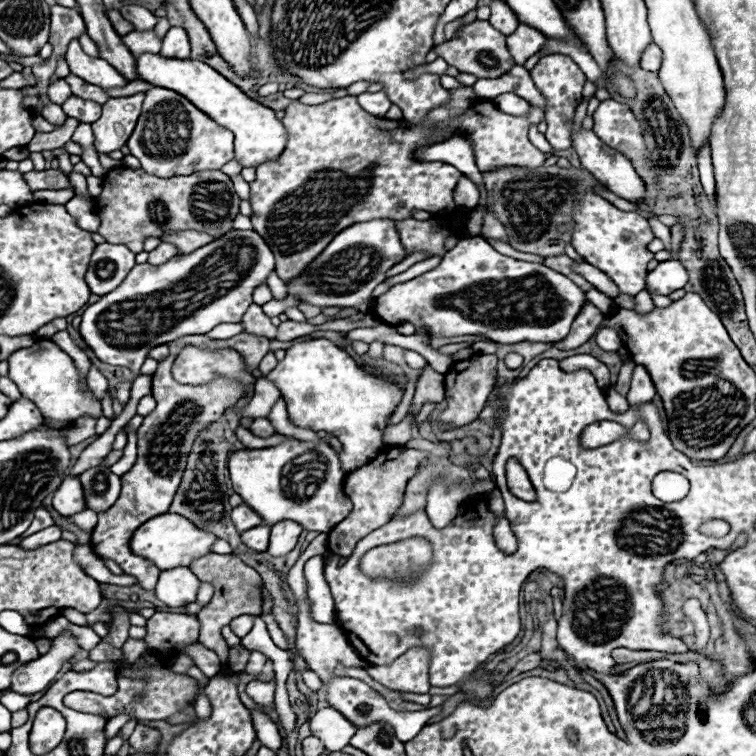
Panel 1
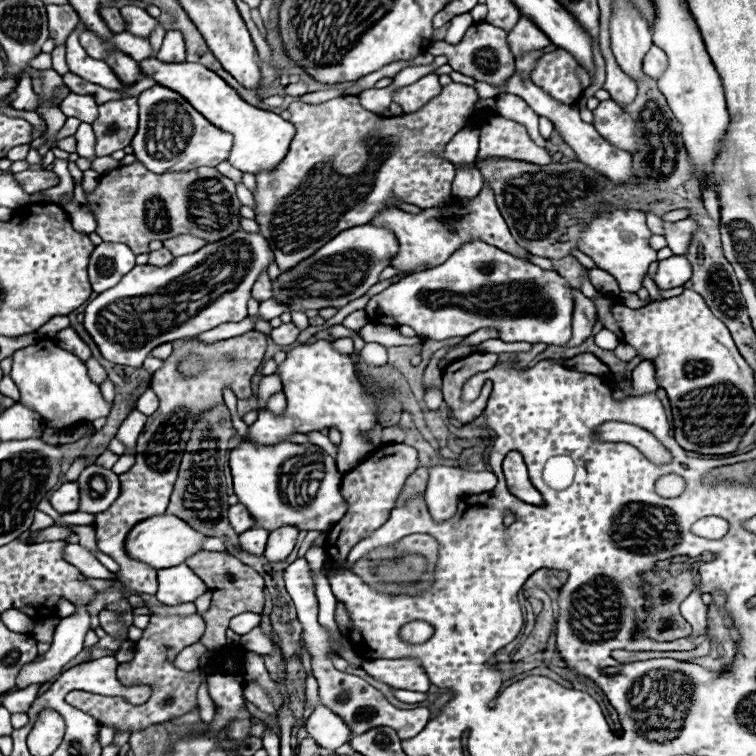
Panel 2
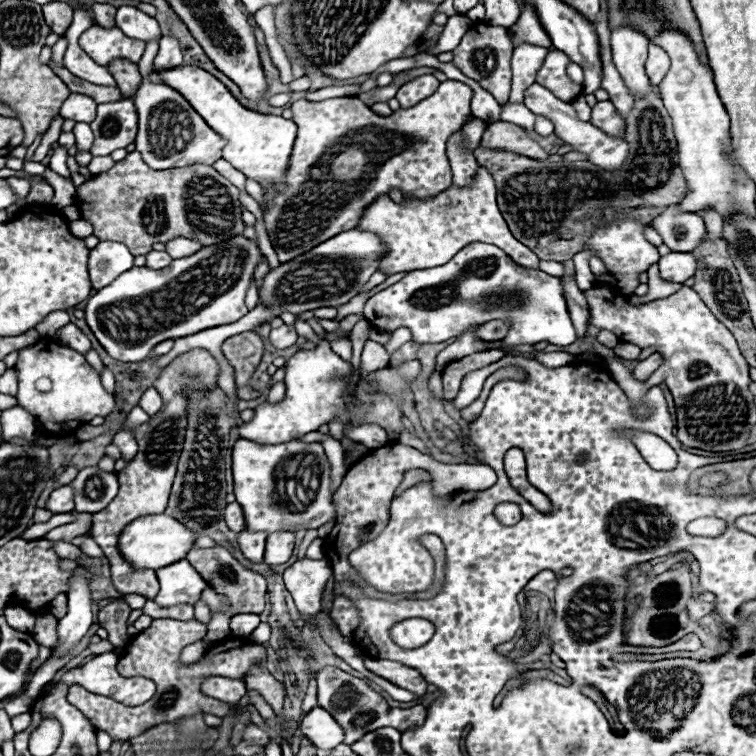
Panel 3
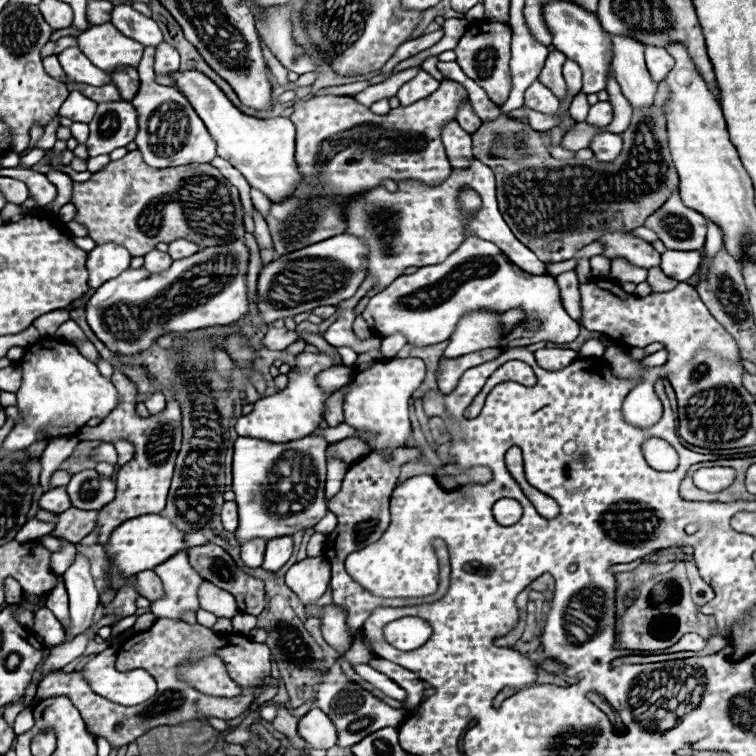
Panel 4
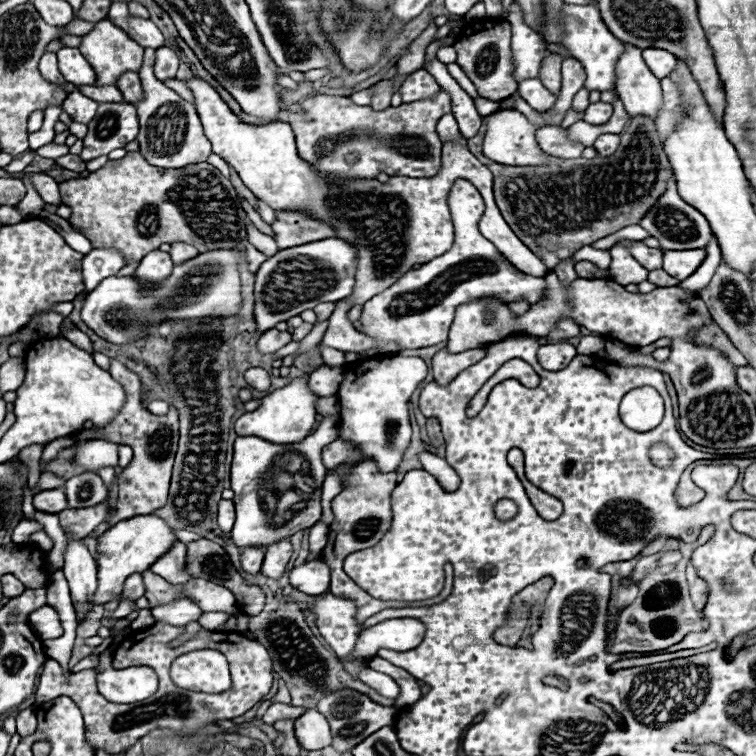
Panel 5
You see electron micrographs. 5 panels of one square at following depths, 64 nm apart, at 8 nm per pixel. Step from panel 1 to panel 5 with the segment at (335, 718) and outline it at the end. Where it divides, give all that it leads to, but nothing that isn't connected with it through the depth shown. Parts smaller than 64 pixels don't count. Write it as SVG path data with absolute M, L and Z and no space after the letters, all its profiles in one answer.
M306 710L294 720L294 736L304 750L322 750L332 742L328 720L318 710Z

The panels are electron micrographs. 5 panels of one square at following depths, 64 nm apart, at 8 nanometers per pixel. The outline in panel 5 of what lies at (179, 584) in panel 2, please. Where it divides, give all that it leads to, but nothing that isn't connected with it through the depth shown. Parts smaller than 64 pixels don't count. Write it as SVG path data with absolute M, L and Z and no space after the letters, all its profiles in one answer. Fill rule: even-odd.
M174 542L174 546L170 546L170 550L164 556L160 556L150 566L150 570L156 572L158 576L164 576L164 580L168 580L170 584L184 584L192 580L188 572L184 572L184 552L186 552L186 544ZM176 600L172 604L162 604L160 608L152 608L152 616L156 622L166 622L172 626L186 626L192 620L198 620L202 610L192 604L192 600Z

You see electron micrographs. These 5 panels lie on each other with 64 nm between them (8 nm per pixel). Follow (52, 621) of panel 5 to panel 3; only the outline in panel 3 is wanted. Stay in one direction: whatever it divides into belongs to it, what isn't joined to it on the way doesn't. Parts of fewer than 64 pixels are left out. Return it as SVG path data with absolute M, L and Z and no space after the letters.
M48 610L38 612L32 636L42 646L48 646L48 648L56 646L56 642L58 642L58 618L54 618Z

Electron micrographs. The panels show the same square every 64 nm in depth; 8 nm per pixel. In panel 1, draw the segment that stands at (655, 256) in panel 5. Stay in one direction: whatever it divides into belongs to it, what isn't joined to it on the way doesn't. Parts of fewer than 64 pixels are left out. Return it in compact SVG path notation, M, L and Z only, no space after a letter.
M584 196L576 206L576 232L572 234L572 246L578 254L586 258L588 264L606 272L622 294L636 296L646 286L646 266L654 260L654 254L648 250L650 240L654 238L648 220L636 212L622 212L608 200L596 196Z

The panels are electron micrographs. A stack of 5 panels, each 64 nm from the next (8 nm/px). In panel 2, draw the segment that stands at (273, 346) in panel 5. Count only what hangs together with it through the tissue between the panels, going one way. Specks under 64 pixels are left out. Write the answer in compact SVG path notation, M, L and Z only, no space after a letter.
M282 324L270 332L270 338L280 346L288 346L288 344L296 342L298 334L300 334L300 330L294 324Z

